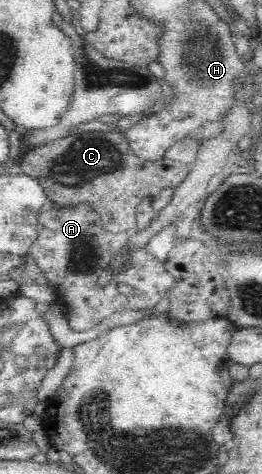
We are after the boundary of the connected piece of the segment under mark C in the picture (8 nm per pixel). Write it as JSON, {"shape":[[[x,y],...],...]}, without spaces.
{"shape":[[[83,131],[82,133],[75,133],[72,135],[65,136],[64,138],[58,139],[53,143],[46,143],[42,146],[37,146],[36,148],[31,148],[26,151],[25,157],[22,161],[23,173],[34,177],[43,186],[43,191],[45,192],[45,203],[49,200],[53,203],[51,208],[55,209],[65,209],[65,208],[77,208],[77,207],[87,207],[93,212],[97,212],[97,218],[99,218],[99,226],[103,230],[107,230],[111,233],[119,233],[133,228],[137,224],[137,218],[139,213],[136,211],[137,205],[141,203],[143,197],[153,197],[156,193],[159,193],[162,189],[176,188],[190,172],[191,166],[186,163],[181,163],[179,161],[173,161],[171,159],[163,157],[161,160],[149,161],[148,159],[141,159],[137,157],[137,154],[130,148],[129,140],[126,138],[125,133],[117,131]]]}

